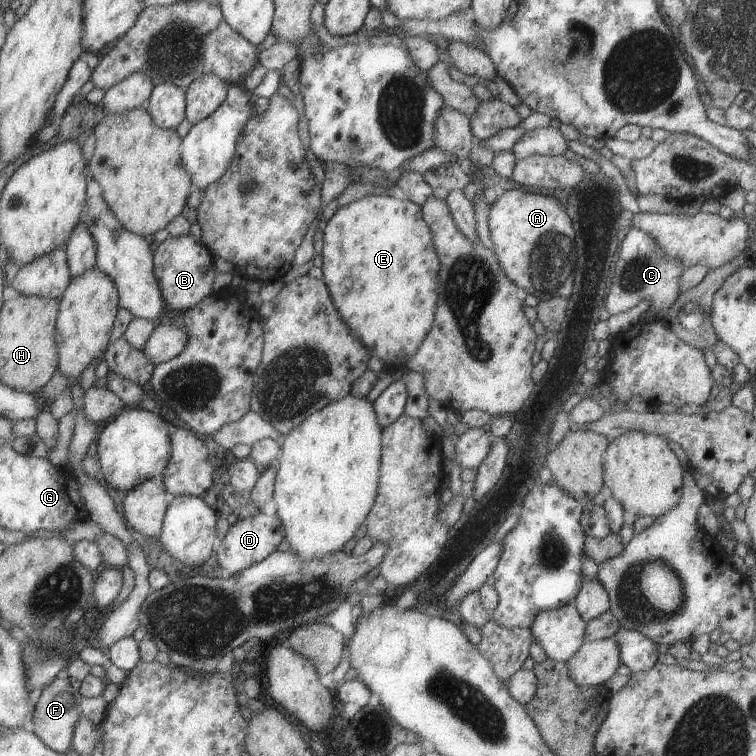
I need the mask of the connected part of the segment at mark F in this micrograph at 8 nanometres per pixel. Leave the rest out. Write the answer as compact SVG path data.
M62 675L53 679L48 685L44 686L41 692L37 693L32 712L31 732L47 748L59 754L65 754L72 744L73 728L75 728L75 724L77 724L77 720L81 716L81 707L79 706L81 698L80 692L71 687L66 676Z

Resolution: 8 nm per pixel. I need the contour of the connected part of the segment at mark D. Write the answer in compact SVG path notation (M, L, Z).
M263 513L237 519L229 526L225 536L215 544L214 555L217 564L231 574L247 568L249 565L262 561L269 553L276 550L283 540L283 526L277 515L267 516Z

